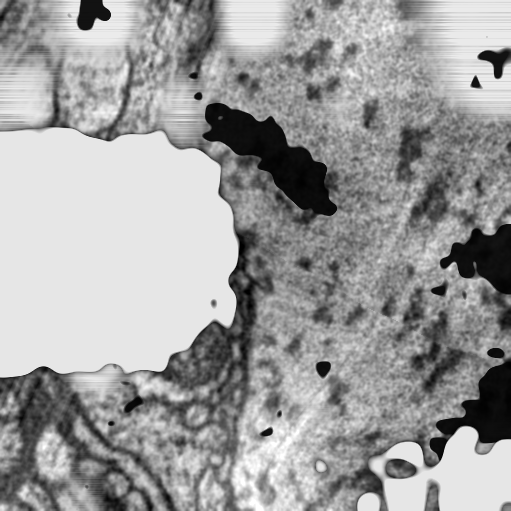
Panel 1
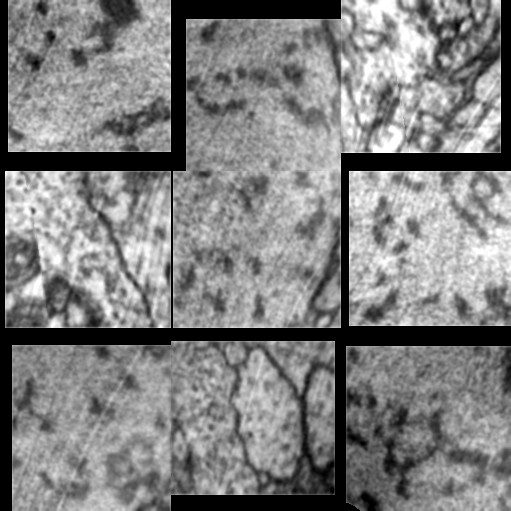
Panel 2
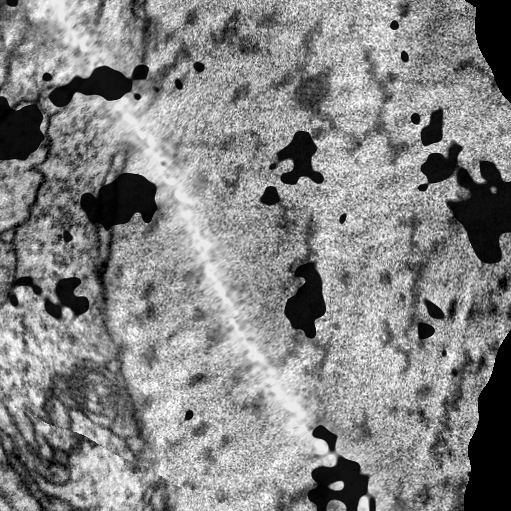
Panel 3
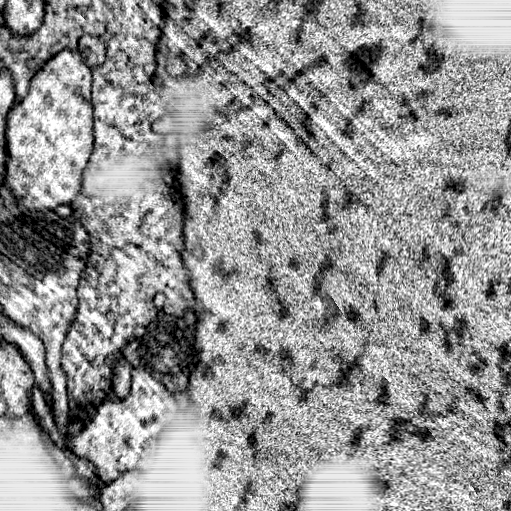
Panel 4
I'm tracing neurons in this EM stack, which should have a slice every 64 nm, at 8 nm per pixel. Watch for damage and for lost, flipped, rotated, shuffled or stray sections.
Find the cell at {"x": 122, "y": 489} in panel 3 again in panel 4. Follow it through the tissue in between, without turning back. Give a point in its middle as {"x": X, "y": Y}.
{"x": 124, "y": 435}

